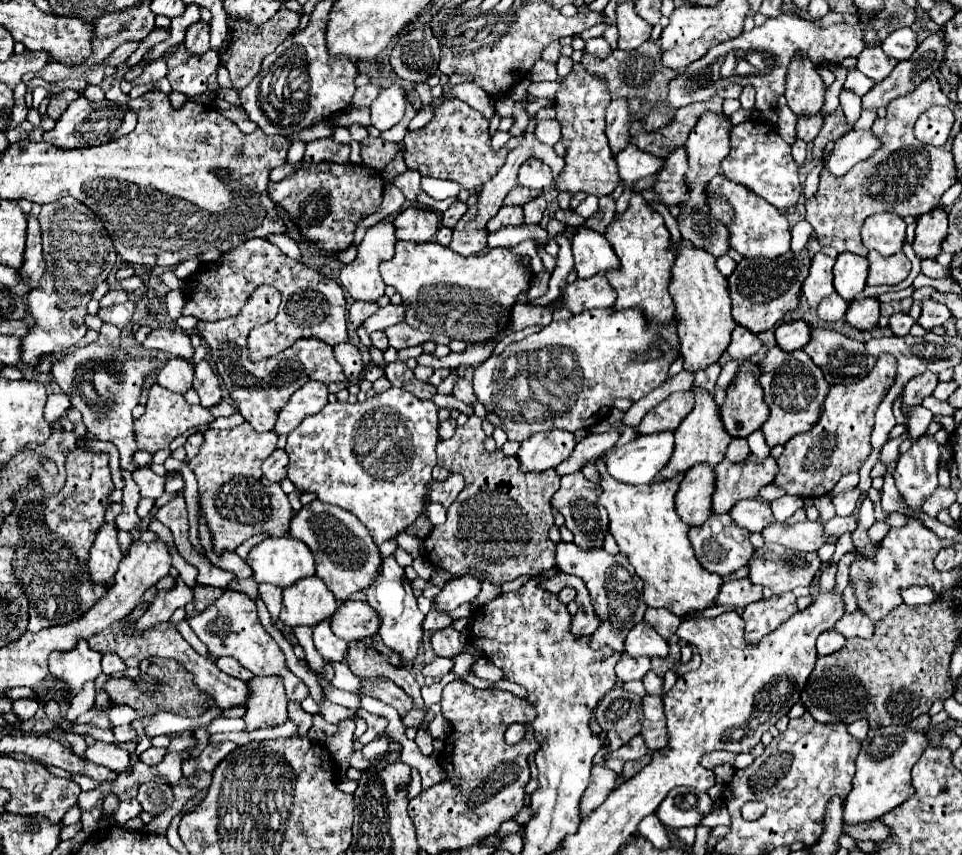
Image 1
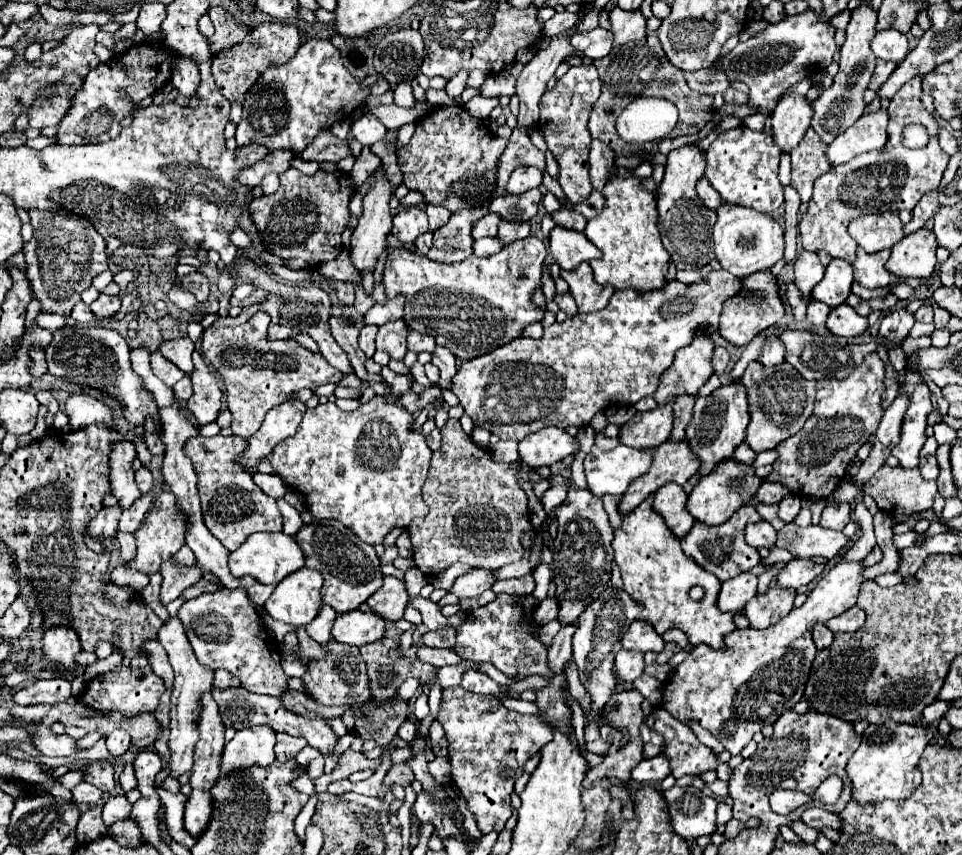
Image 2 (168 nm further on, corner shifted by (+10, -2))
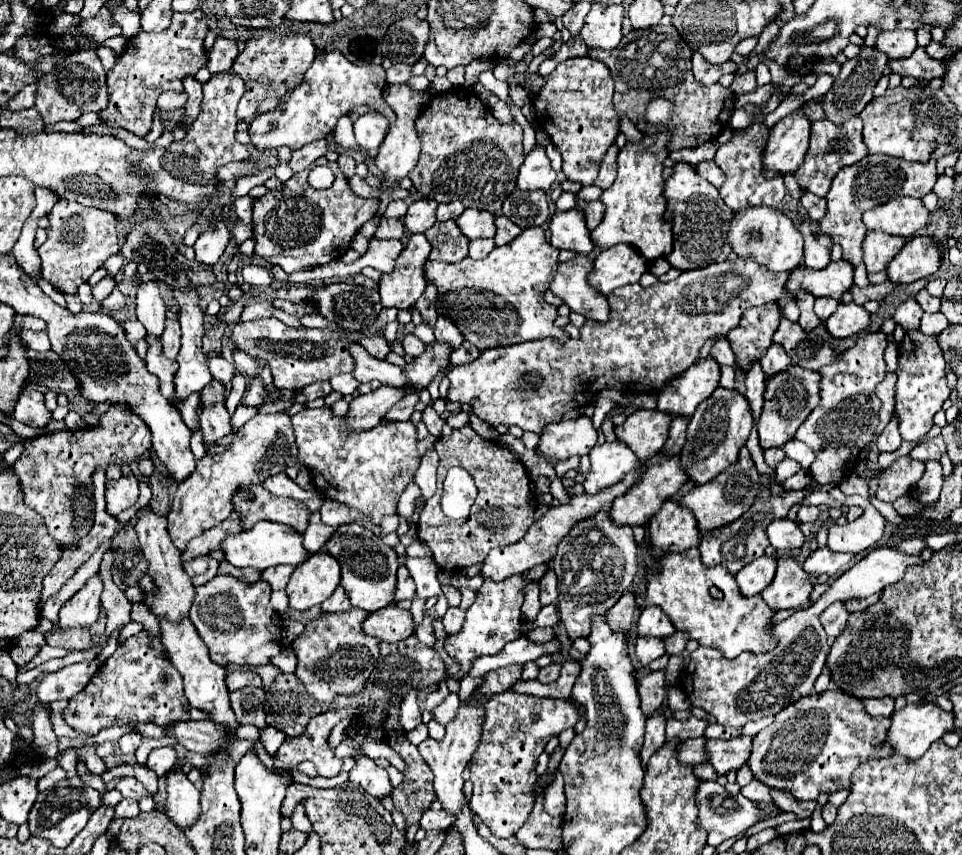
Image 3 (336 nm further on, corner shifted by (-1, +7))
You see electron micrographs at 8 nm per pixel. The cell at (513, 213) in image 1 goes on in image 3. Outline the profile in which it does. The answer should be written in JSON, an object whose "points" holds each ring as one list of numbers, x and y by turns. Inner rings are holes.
{"points":[[465,210,455,222,459,224,463,236,469,240,477,238,493,238,495,236,495,214,491,212,481,212,481,210]]}

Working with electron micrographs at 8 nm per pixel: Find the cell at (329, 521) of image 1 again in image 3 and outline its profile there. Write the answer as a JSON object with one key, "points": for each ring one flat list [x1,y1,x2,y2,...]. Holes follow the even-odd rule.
{"points":[[345,524,337,528,335,536,327,542,325,548,341,564,341,586,347,590,349,600,355,608,375,612,393,604,397,584,395,572,399,564,397,554,387,544,383,544,383,540,359,524]]}

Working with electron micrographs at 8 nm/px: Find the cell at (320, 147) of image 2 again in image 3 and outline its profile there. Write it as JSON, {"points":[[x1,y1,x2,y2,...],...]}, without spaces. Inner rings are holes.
{"points":[[315,140,315,144,307,144,299,150,293,150,291,152,291,158,289,158,289,168,293,174,297,172,303,172,311,162,315,162,317,158,325,156,329,148,329,142,327,140]]}

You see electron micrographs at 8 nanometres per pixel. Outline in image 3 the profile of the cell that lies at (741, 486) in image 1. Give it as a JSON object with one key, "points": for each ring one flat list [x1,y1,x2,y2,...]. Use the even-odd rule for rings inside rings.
{"points":[[743,446,737,462,731,468,727,468,727,472,723,472,723,476,717,476,715,480,689,490,679,500,679,504,689,508,695,514,697,526,699,526,699,540,701,540,703,534,717,530,717,528,723,528,723,526,735,522,741,514,745,514,751,508,753,500,759,496,759,492,761,492,761,476,755,470,755,464,749,456,749,450]]}

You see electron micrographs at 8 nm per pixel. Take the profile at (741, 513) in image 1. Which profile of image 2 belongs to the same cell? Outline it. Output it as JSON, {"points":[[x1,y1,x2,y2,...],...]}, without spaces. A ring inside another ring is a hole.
{"points":[[756,521,746,525,744,537,752,547,772,547,776,541,776,529,768,521]]}

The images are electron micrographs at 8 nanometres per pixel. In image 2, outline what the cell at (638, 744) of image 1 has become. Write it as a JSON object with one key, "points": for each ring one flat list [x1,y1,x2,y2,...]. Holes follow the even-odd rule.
{"points":[[642,725,640,731,642,731,642,741,644,741,644,759,656,757,662,751,662,745,664,745,662,739,652,729,648,729,646,725]]}

